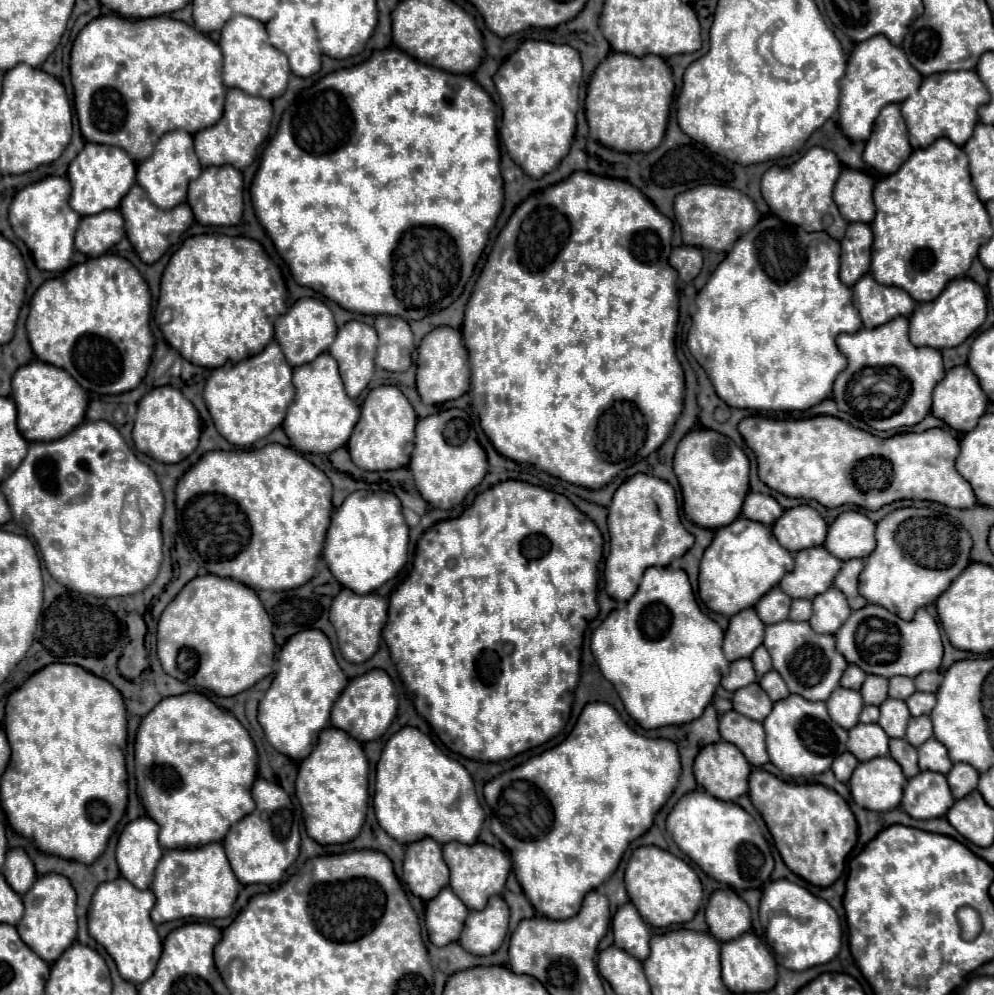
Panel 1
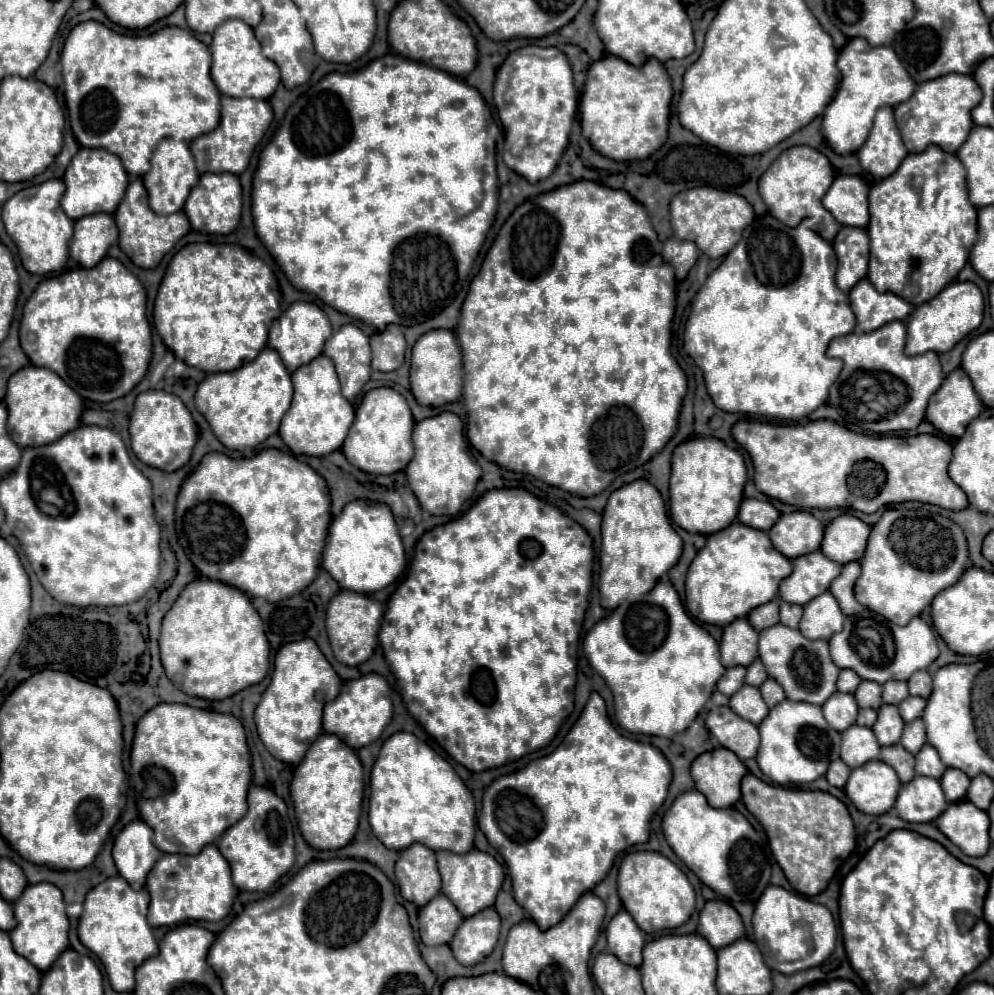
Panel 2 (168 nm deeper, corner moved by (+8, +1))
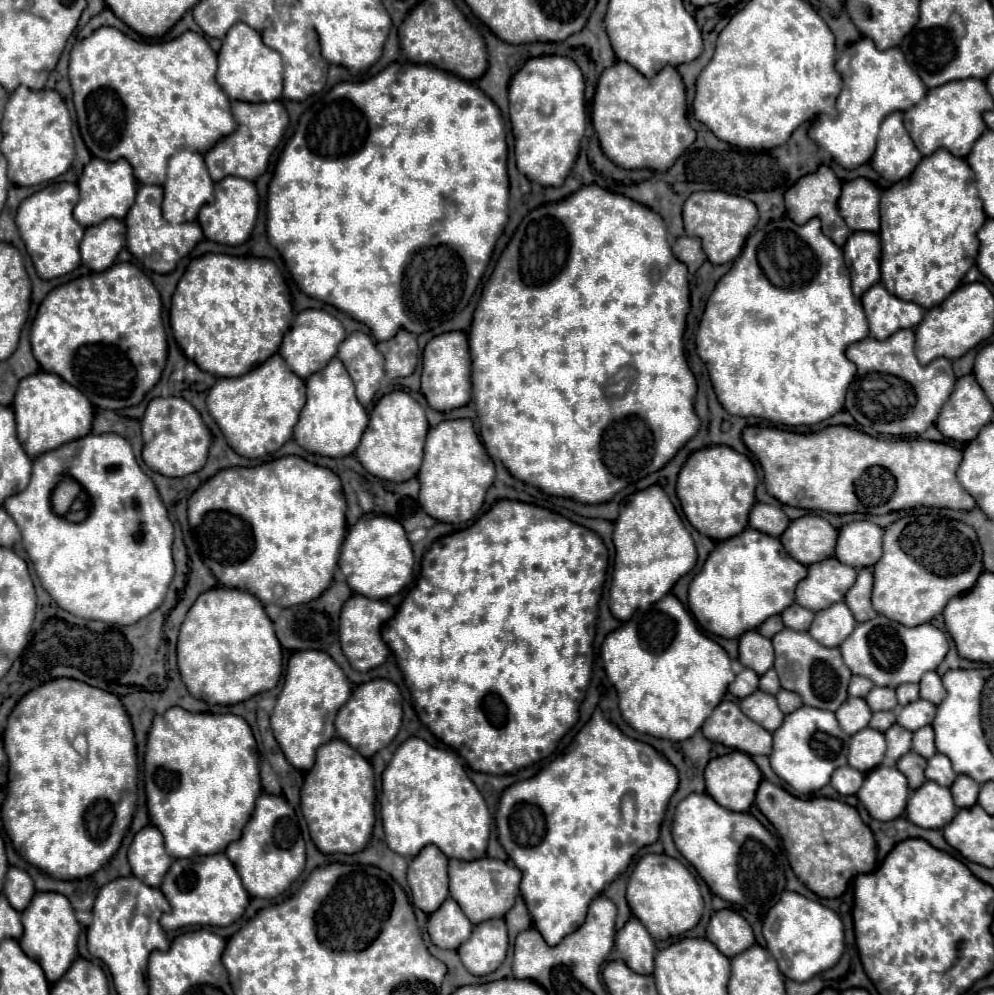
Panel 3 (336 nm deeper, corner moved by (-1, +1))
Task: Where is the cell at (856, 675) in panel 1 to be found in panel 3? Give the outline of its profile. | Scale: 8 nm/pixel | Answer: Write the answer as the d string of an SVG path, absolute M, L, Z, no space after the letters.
M852 675L852 683L848 687L848 693L850 693L850 697L866 697L872 687L874 687L874 683L870 679L864 679L860 675Z

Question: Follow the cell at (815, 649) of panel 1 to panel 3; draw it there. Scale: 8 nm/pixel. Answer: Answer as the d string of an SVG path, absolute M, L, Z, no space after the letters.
M784 629L776 633L772 637L772 645L776 653L774 669L780 675L782 687L798 693L804 705L826 709L826 711L836 711L846 701L852 673L842 663L842 655L838 649L816 643L808 635L808 631L792 631L792 629Z

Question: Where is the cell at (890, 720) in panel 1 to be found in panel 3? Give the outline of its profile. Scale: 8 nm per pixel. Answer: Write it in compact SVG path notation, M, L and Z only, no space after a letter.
M892 725L886 733L886 743L888 743L888 749L886 749L886 757L892 759L892 761L898 761L902 755L906 755L912 747L912 733L910 731L904 731L900 725Z

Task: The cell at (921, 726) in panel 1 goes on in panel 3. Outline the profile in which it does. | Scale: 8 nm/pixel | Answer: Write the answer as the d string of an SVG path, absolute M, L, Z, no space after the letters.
M922 727L920 731L914 733L912 751L916 751L916 753L918 753L920 757L924 757L924 759L930 759L932 755L936 755L934 731L932 731L932 727Z

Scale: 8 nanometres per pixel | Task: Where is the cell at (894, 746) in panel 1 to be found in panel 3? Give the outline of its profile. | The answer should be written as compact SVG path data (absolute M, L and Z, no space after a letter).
M912 751L908 755L904 755L904 759L900 759L896 763L896 767L906 775L906 779L910 783L910 789L918 789L926 781L926 777L924 777L926 759L916 755L916 753L912 753Z

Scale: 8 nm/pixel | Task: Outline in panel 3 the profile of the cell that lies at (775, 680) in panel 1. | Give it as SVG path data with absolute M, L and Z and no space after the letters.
M782 689L780 695L776 695L776 701L778 701L782 713L786 713L786 715L792 713L792 711L796 711L796 709L802 705L800 695L796 695L796 693L792 693L792 691L786 691L786 689Z

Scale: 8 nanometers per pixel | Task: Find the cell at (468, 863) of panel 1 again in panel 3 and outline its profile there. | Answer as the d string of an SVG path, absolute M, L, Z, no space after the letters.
M484 857L484 859L472 861L472 863L464 863L458 859L450 859L448 875L450 875L450 897L456 899L456 903L460 905L464 915L468 915L472 925L478 925L488 919L504 917L520 893L518 885L520 885L522 875L508 861Z

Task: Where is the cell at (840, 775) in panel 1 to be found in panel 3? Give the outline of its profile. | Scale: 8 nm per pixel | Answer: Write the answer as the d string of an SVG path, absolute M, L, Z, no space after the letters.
M838 767L832 775L830 785L840 793L840 795L856 795L864 781L864 773L852 769L852 767Z

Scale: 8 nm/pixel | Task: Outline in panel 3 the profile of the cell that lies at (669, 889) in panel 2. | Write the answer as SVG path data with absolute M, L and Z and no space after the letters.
M654 853L644 855L636 863L628 881L626 899L634 917L642 921L642 925L656 941L666 941L670 937L678 937L680 933L694 929L704 909L704 901L692 873L678 859Z

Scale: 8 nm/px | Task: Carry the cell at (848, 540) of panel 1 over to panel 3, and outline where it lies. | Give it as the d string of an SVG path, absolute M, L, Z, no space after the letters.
M852 521L840 529L836 559L844 565L864 569L874 567L882 557L882 527L870 521Z

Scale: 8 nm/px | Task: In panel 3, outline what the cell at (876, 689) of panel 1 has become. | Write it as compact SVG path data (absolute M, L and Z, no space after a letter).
M874 687L868 697L866 703L870 705L872 711L892 711L898 701L896 701L896 691L890 687Z

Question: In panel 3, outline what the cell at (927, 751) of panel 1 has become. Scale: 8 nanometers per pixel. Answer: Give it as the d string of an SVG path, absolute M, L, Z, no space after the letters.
M936 753L932 759L928 759L928 767L926 767L926 779L936 781L942 787L950 787L956 779L956 773L952 769L952 763L946 755Z

